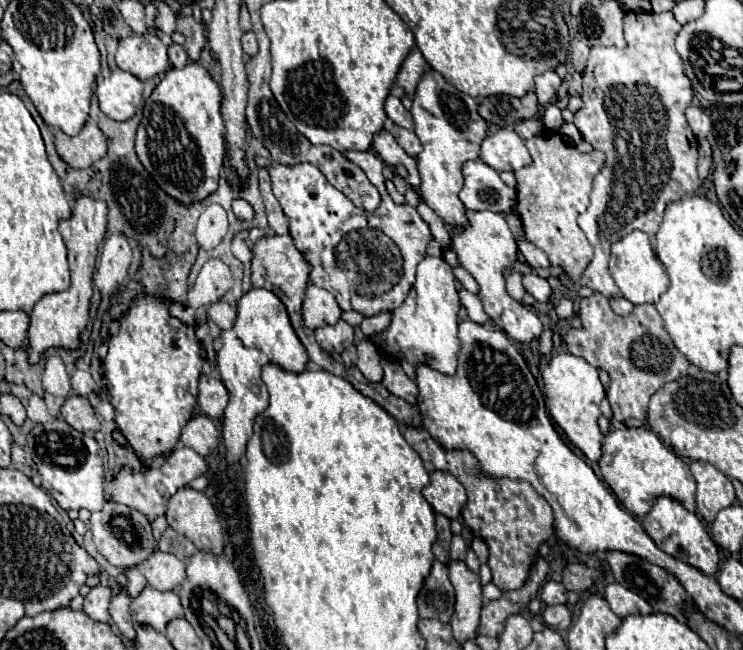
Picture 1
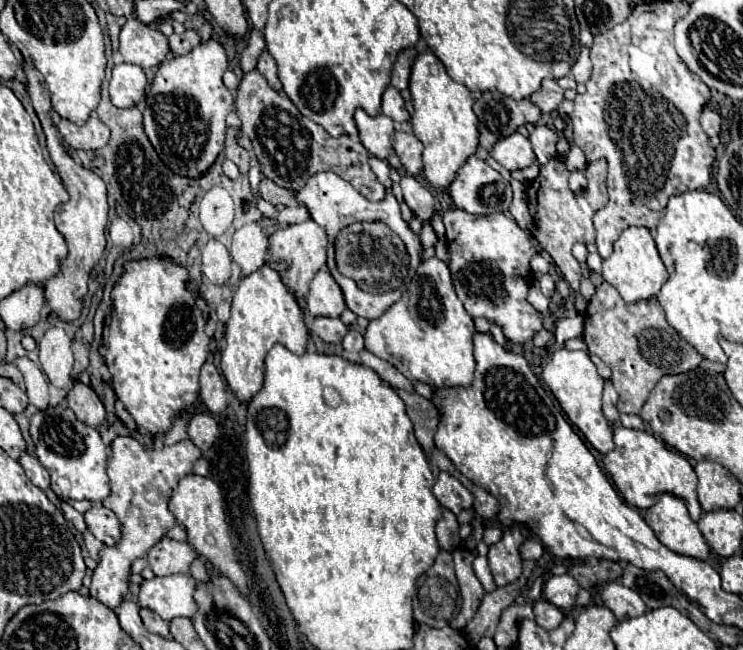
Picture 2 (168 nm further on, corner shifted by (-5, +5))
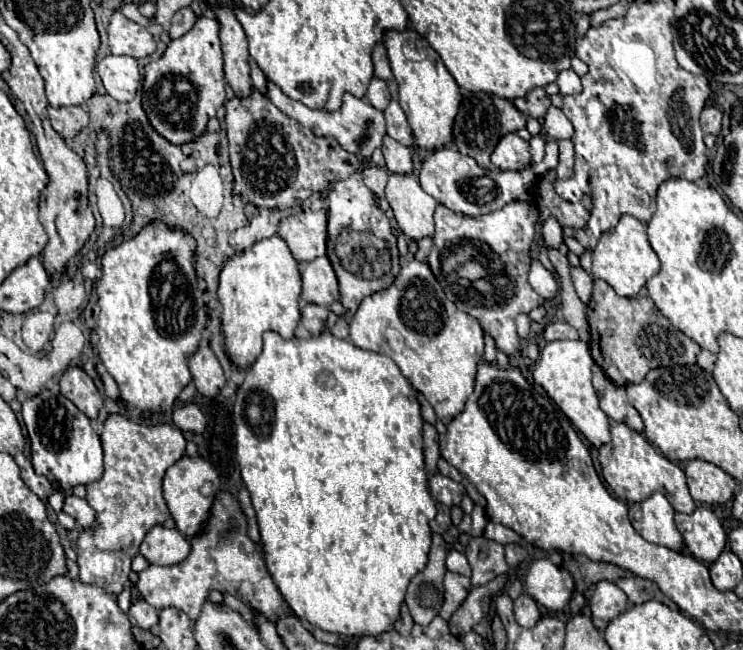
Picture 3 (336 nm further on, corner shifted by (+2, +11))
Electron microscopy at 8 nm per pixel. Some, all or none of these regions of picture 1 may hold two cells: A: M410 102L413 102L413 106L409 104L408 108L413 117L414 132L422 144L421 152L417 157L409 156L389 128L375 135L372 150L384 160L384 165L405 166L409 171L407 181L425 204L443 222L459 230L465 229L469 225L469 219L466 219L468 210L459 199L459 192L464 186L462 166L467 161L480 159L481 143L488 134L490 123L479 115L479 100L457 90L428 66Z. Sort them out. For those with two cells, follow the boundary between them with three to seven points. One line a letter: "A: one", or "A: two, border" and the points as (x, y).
A: two, border (416, 157), (419, 174), (417, 189), (419, 193)

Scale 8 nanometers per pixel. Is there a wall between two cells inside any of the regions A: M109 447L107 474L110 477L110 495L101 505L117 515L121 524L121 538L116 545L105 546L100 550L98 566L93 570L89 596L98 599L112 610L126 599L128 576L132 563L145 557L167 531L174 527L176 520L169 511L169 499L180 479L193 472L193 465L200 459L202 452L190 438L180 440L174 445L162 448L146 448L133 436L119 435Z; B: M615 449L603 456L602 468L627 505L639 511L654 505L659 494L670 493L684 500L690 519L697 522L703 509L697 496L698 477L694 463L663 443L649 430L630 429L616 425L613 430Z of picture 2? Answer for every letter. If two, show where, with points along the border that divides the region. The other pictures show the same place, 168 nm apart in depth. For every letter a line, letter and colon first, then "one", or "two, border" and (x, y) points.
A: one
B: one

